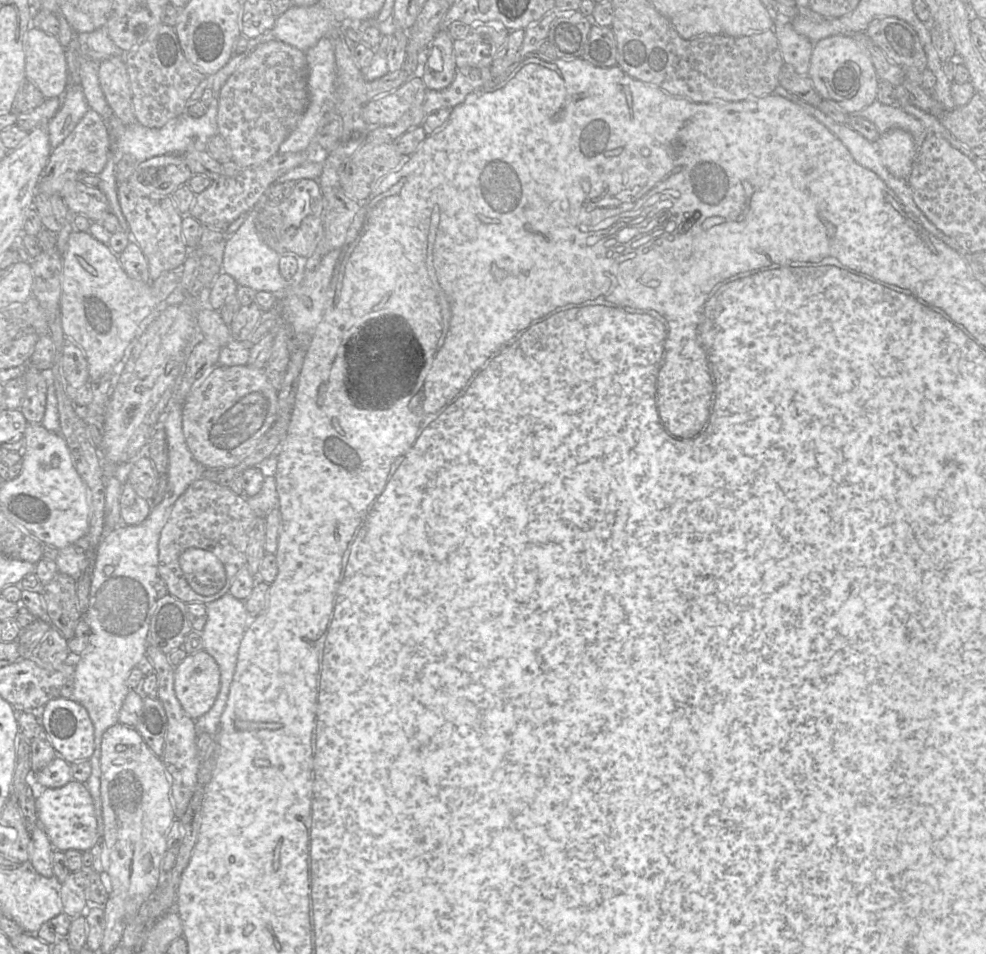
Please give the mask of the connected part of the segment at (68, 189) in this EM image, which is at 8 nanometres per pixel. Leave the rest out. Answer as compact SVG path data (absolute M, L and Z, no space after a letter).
M80 181L67 182L60 195L69 211L87 217L91 222L98 222L105 217L109 205L98 187L90 187Z

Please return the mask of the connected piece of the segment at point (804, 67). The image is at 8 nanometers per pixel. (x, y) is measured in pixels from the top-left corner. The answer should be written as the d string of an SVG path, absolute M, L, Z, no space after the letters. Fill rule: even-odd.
M775 14L773 31L779 41L784 62L791 65L798 74L808 75L814 43L794 29L792 19L781 14Z

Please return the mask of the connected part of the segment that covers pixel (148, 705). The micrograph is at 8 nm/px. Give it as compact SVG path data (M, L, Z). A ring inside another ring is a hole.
M143 697L142 712L135 728L151 751L162 758L167 734L167 716L159 698Z

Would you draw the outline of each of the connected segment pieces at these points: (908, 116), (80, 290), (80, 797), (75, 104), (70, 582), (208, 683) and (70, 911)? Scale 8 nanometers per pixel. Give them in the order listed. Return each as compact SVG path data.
M877 99L868 107L856 113L873 122L880 135L891 129L899 128L911 134L917 147L920 147L928 133L952 139L952 134L933 115L909 104L905 108L889 106Z
M72 231L68 238L67 249L62 256L61 322L65 337L72 339L84 351L90 382L121 365L125 350L141 322L177 287L181 280L181 269L163 272L155 280L142 282L128 276L121 267L118 257L108 246L96 240L89 232Z
M31 777L30 787L36 801L37 817L54 849L89 852L97 841L97 820L91 794L86 783L71 780L59 788L42 788Z
M78 84L70 85L61 97L61 101L59 110L47 125L51 149L63 142L89 108Z
M59 572L50 582L44 584L42 600L47 620L66 640L70 640L83 617L78 606L77 580Z
M205 650L188 654L175 667L174 690L182 708L197 720L213 706L220 690L220 670Z
M81 871L71 872L59 890L62 901L62 912L72 920L85 915L88 908L87 875Z

